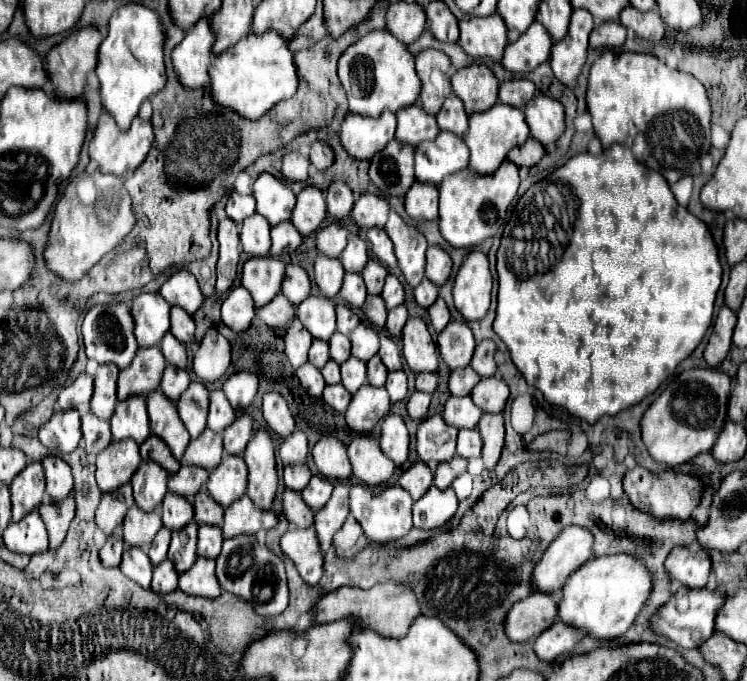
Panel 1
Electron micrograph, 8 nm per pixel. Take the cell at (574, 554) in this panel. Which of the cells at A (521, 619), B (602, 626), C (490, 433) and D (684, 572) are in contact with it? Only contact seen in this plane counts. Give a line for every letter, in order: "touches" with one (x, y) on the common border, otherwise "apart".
A: touches (546, 592)
B: touches (572, 574)
C: apart
D: apart

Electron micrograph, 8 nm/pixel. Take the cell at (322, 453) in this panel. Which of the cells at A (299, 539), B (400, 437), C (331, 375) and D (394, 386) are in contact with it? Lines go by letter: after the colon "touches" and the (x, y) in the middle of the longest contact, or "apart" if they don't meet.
A: apart
B: apart
C: apart
D: apart

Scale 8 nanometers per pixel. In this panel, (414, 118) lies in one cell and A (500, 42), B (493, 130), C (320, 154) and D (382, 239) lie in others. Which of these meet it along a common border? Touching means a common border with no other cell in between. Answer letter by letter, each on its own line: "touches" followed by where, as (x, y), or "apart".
A: apart
B: apart
C: apart
D: apart

